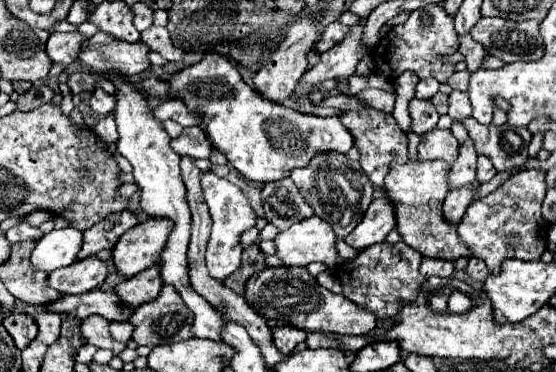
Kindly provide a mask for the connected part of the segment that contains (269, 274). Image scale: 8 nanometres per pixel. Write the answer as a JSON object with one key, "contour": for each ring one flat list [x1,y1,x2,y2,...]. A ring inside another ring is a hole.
{"contour":[[282,266,282,268,268,268,260,272,260,276,250,278,246,284,246,302,252,308,262,310,262,316,266,320,278,318,278,320,292,322,296,326,296,328,282,326,282,328,272,330,274,344,284,356,288,356,296,344,306,340,304,330,358,336,358,334,372,332,378,324,378,318,372,312,356,306,354,302,348,302,348,298,344,298,342,294,334,294,322,288,306,268]]}

